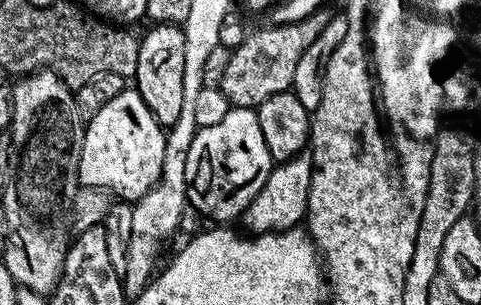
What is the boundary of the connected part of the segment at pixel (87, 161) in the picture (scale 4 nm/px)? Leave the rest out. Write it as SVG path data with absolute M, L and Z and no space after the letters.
M127 88L120 92L120 96L108 100L100 112L89 115L85 128L78 169L81 185L95 186L133 204L160 180L166 130L156 116L148 112L148 104L144 104L138 89Z

